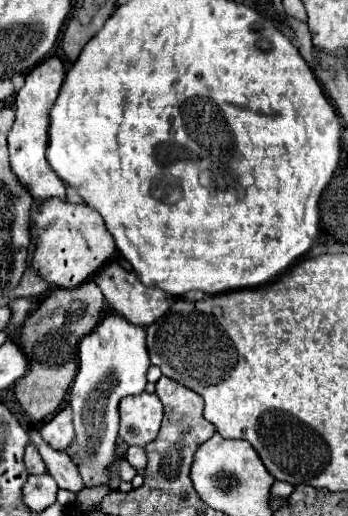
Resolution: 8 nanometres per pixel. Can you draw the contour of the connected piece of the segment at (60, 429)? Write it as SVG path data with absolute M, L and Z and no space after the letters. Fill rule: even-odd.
M69 405L65 409L61 409L51 421L47 421L39 433L41 433L43 441L49 443L53 449L65 451L73 443L73 437L75 437L73 413L71 413Z

